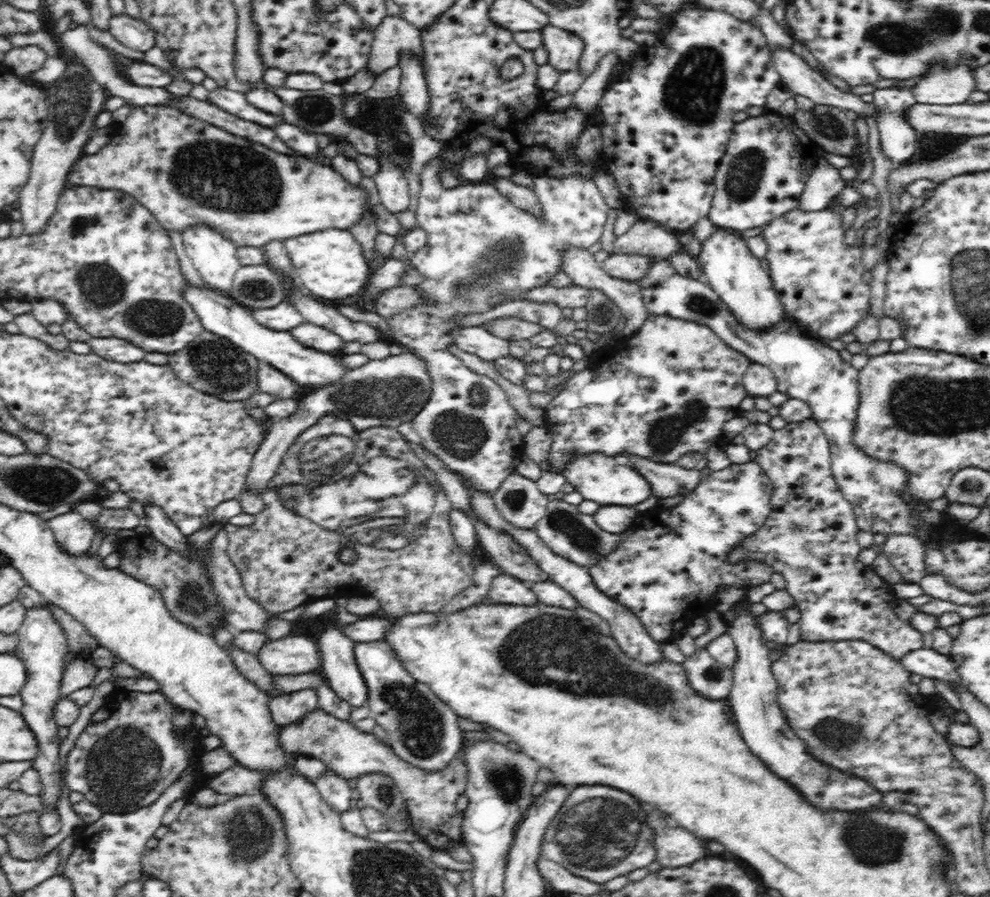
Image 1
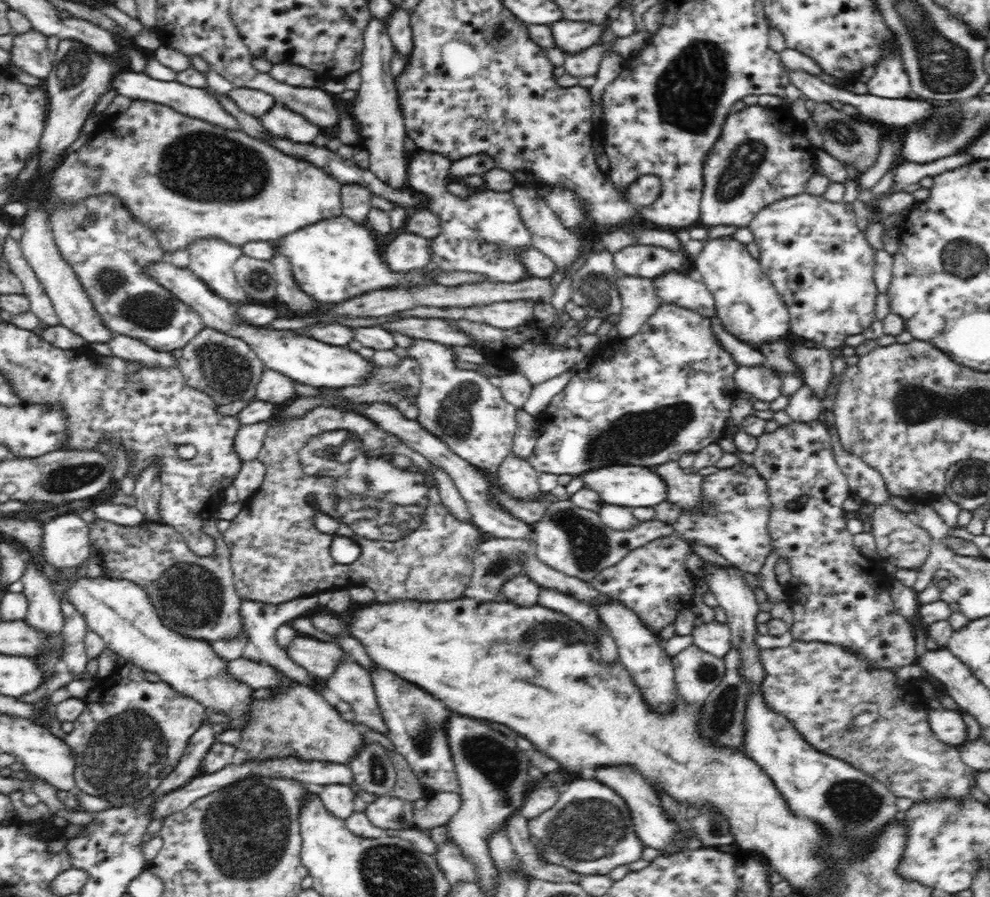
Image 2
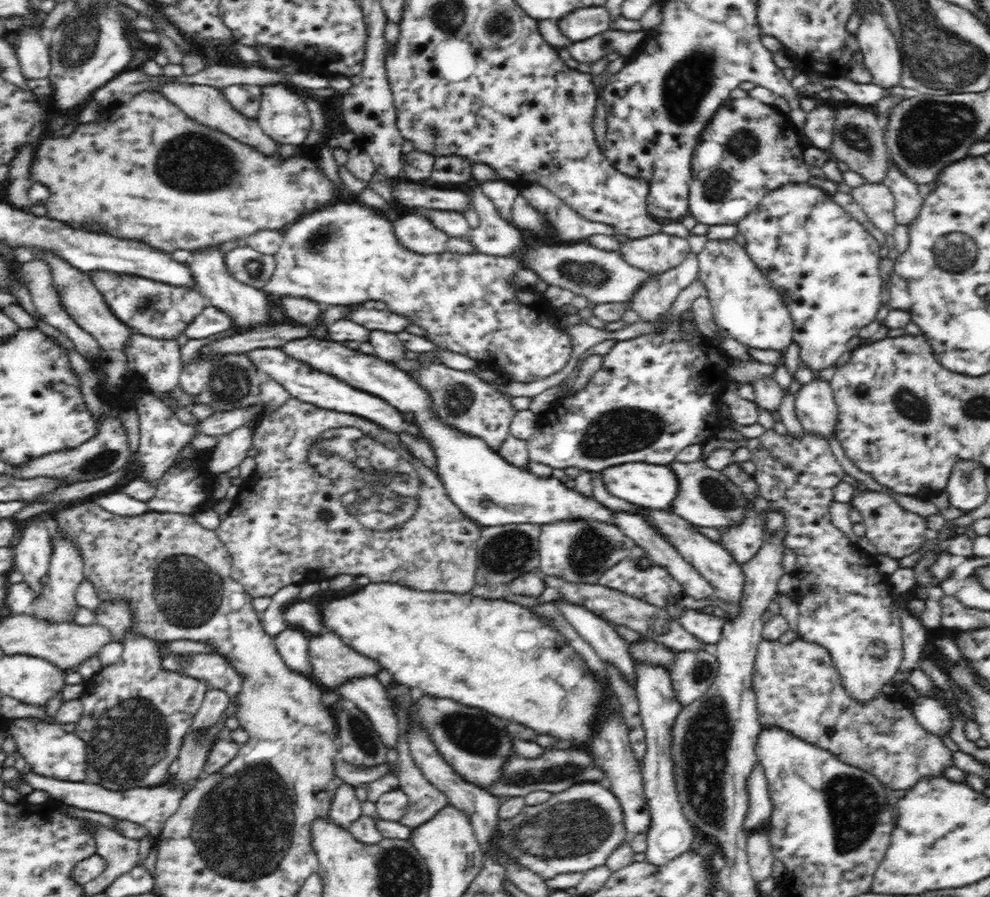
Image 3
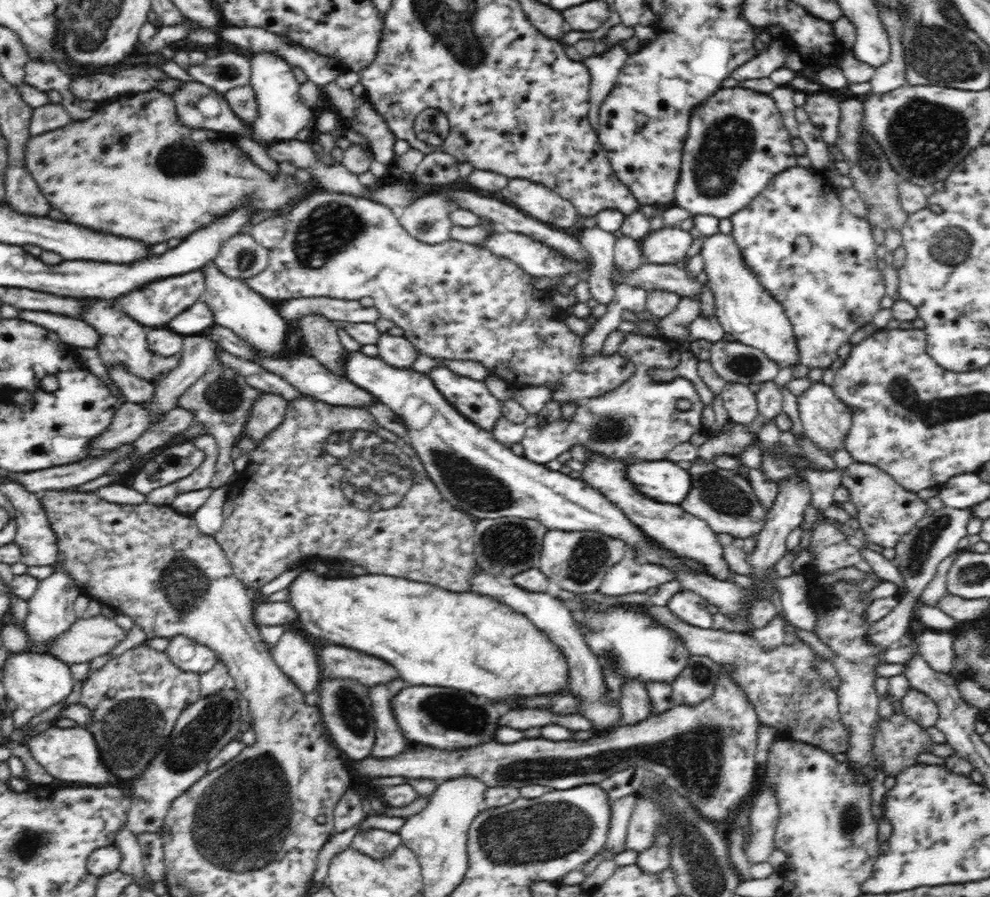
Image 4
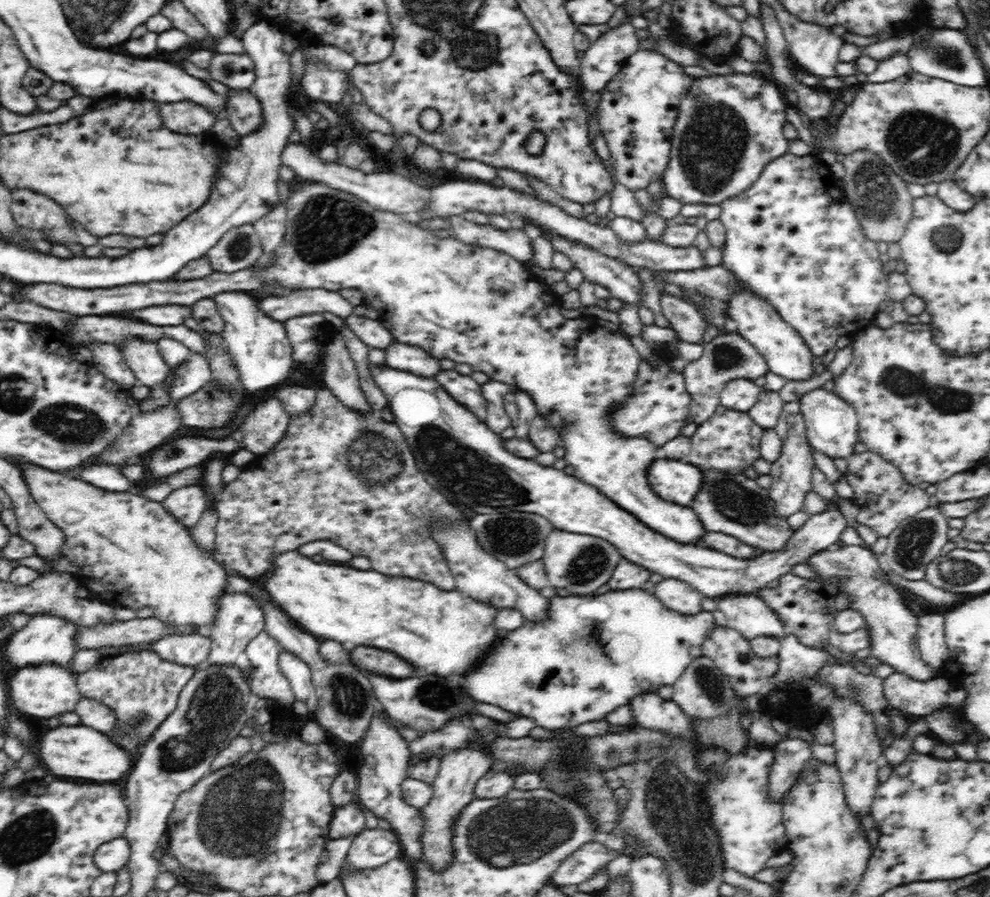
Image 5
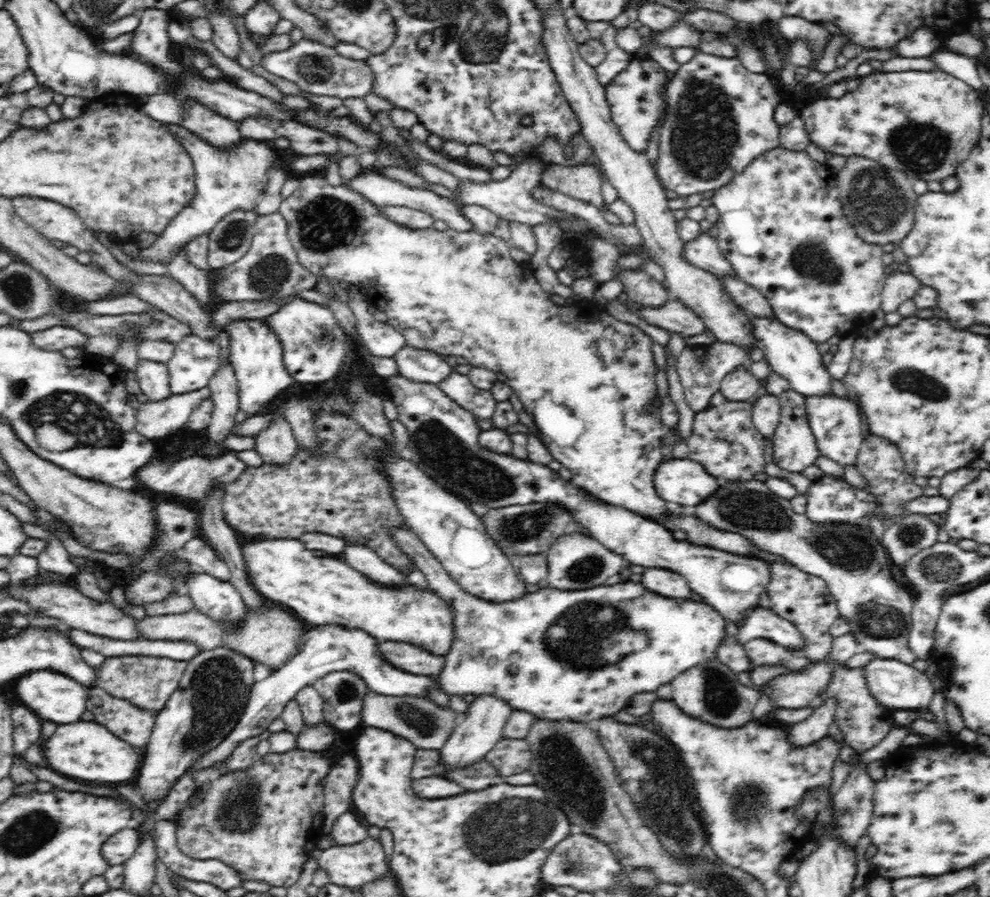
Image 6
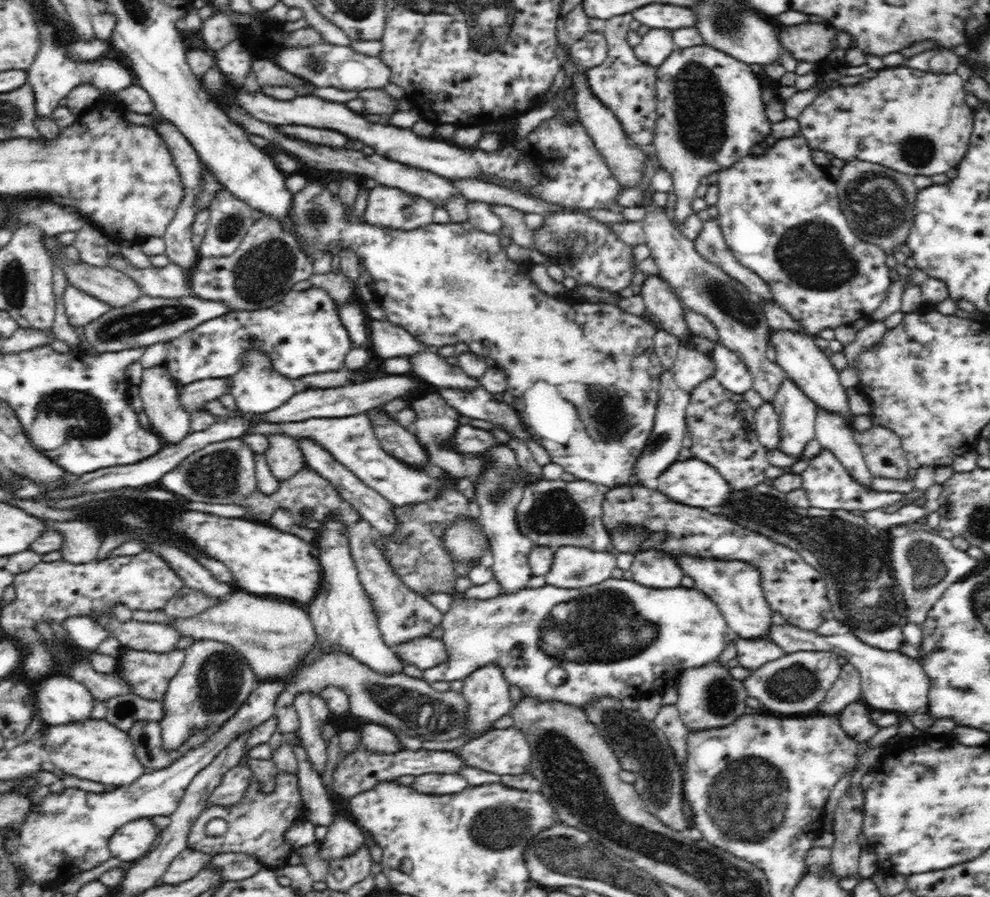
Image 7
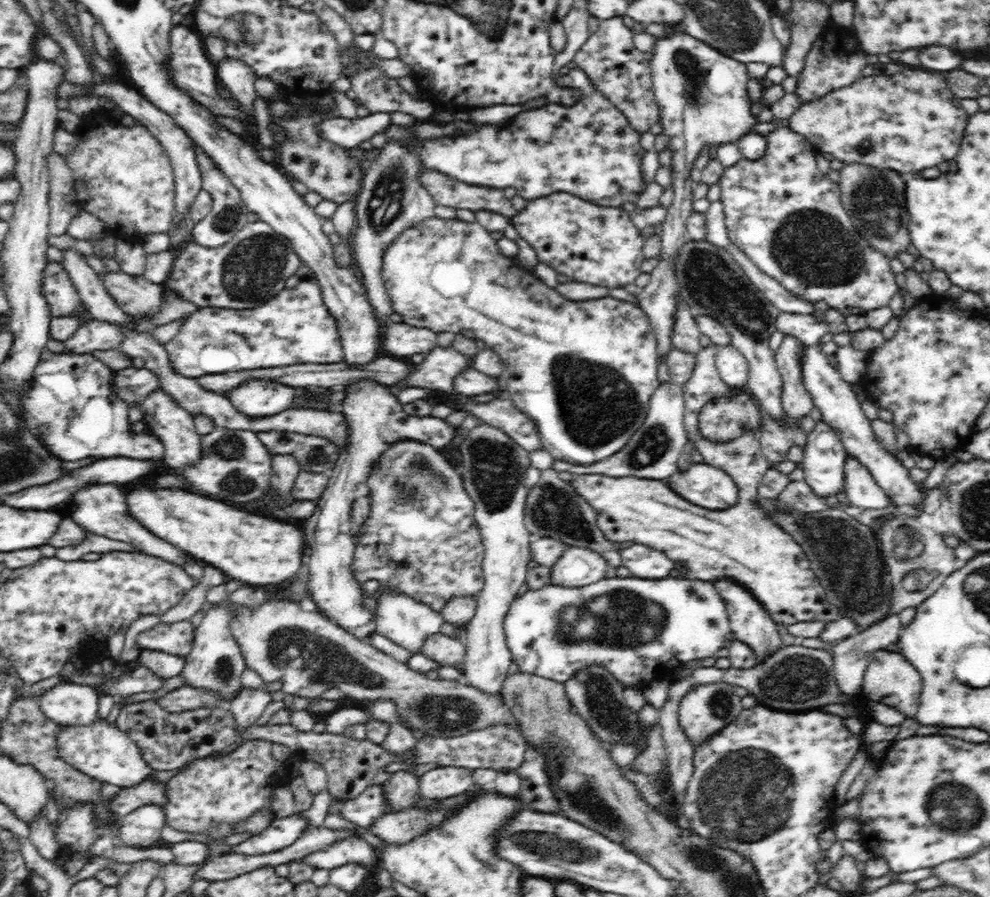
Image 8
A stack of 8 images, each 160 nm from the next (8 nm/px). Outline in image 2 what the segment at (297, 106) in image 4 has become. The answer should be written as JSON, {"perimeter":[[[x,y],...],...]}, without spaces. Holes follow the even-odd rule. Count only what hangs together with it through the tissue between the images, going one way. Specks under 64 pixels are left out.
{"perimeter":[[[277,102],[259,120],[272,137],[301,144],[312,143],[323,132],[319,126],[312,126],[309,120],[304,120],[297,112],[290,112],[289,108]]]}

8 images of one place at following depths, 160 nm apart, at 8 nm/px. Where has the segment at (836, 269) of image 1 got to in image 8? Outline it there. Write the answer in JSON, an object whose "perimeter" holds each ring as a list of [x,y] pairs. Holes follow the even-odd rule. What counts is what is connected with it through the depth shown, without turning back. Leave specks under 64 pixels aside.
{"perimeter":[[[782,126],[776,128],[774,132],[770,132],[766,136],[767,148],[766,153],[758,160],[748,160],[742,157],[733,166],[725,168],[721,174],[721,203],[723,204],[723,213],[725,214],[725,225],[729,239],[762,271],[764,274],[771,276],[778,281],[785,290],[794,293],[798,298],[806,302],[820,302],[824,300],[829,308],[837,310],[840,314],[850,316],[852,314],[864,315],[869,310],[876,310],[877,308],[888,306],[888,302],[894,294],[899,290],[896,284],[896,274],[892,273],[890,269],[889,257],[874,247],[870,247],[867,240],[852,226],[850,216],[846,214],[846,209],[842,204],[841,192],[839,183],[836,183],[820,172],[816,167],[816,156],[813,150],[809,148],[809,143],[804,136],[797,132],[790,130],[790,127]]]}

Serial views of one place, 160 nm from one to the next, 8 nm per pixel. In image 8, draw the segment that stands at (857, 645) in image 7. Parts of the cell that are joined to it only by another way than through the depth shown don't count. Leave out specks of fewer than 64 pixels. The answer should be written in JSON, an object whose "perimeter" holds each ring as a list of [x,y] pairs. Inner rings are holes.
{"perimeter":[[[882,649],[876,651],[867,664],[860,694],[869,700],[895,708],[898,712],[906,715],[906,718],[912,718],[918,708],[922,686],[923,682],[918,669],[914,668],[914,665],[910,664],[902,653]]]}

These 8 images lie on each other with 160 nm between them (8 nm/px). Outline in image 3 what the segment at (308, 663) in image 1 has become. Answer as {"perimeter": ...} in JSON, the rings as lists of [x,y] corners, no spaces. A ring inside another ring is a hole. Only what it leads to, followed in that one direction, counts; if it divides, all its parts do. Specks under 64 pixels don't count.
{"perimeter":[[[325,631],[312,637],[308,641],[308,654],[312,678],[328,687],[337,687],[354,677],[374,677],[382,669],[378,661],[356,652],[334,632]]]}

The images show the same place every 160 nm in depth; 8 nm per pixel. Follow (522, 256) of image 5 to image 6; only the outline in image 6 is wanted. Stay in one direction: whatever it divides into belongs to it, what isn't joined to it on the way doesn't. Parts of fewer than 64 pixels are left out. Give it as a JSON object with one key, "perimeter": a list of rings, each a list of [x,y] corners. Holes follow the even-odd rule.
{"perimeter":[[[372,172],[372,173],[358,173],[354,178],[349,180],[350,189],[361,194],[364,198],[367,198],[377,207],[380,206],[407,206],[414,210],[420,210],[426,212],[430,216],[434,217],[434,220],[442,220],[446,222],[448,228],[455,230],[456,232],[466,232],[466,230],[474,230],[474,225],[466,219],[464,213],[458,209],[458,206],[454,205],[450,199],[440,196],[427,189],[418,189],[406,185],[402,182],[398,182],[394,179],[388,178],[384,173]]]}

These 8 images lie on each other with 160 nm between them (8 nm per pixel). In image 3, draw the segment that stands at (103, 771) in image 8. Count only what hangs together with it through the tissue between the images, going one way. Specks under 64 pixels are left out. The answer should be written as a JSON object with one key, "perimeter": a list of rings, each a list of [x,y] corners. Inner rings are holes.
{"perimeter":[[[13,719],[8,722],[7,736],[14,739],[17,751],[26,759],[28,771],[68,782],[85,780],[86,744],[74,733],[64,731],[60,723]]]}

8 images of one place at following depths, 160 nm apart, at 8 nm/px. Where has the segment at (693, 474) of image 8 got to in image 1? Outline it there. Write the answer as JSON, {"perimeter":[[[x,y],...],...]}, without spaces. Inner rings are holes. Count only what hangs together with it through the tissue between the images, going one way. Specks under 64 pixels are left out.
{"perimeter":[[[590,453],[572,457],[562,468],[561,473],[566,477],[568,484],[576,488],[576,492],[584,494],[584,500],[598,502],[602,506],[616,504],[616,506],[634,506],[646,500],[652,490],[648,482],[632,468],[616,464],[614,458],[602,453]]]}

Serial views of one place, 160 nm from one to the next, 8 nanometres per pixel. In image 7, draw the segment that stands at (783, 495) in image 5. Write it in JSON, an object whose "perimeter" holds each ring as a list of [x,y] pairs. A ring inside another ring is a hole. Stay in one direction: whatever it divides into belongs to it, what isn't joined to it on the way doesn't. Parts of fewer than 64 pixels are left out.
{"perimeter":[[[786,378],[772,404],[779,418],[779,451],[797,461],[801,459],[806,444],[815,438],[816,403]]]}

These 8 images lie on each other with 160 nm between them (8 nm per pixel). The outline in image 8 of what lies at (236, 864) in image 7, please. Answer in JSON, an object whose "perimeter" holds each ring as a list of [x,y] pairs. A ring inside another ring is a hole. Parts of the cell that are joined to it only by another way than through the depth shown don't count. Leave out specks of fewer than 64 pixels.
{"perimeter":[[[300,813],[274,818],[262,834],[256,834],[239,843],[233,848],[233,852],[248,856],[278,852],[278,850],[294,844],[294,840],[300,838],[300,832],[306,830],[308,826],[308,821]]]}

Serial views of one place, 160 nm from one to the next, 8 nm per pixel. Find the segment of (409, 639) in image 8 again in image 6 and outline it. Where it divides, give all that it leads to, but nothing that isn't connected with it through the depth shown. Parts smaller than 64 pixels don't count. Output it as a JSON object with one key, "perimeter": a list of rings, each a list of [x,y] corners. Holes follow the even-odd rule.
{"perimeter":[[[346,545],[341,559],[380,585],[403,587],[410,584],[405,574],[382,561],[374,550],[363,545]]]}

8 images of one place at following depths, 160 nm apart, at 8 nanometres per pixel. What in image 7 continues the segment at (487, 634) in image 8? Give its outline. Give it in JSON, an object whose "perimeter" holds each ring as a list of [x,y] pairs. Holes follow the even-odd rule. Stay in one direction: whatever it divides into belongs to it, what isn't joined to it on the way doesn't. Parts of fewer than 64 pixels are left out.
{"perimeter":[[[494,444],[490,450],[480,452],[478,457],[486,459],[486,468],[478,476],[475,485],[476,496],[474,501],[480,507],[481,516],[477,518],[481,531],[486,535],[489,543],[489,567],[493,577],[498,580],[504,595],[512,594],[526,588],[526,583],[533,576],[530,570],[529,555],[534,547],[532,540],[518,529],[518,503],[522,500],[526,486],[522,483],[519,472],[521,466],[516,455],[507,444]],[[486,664],[482,668],[472,672],[468,678],[462,680],[462,693],[463,697],[468,703],[468,712],[465,720],[465,734],[472,734],[468,738],[476,738],[482,736],[484,732],[494,729],[494,722],[500,718],[509,714],[510,708],[512,708],[513,703],[510,699],[510,688],[509,684],[506,682],[503,671],[499,666],[495,664]]]}

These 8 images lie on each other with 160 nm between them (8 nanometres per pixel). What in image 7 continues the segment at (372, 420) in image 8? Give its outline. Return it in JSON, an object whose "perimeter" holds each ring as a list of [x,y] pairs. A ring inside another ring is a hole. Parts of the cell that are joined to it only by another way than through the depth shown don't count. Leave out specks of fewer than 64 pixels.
{"perimeter":[[[460,424],[458,430],[454,432],[448,447],[452,447],[454,451],[459,453],[470,452],[470,454],[478,455],[480,452],[484,452],[484,450],[490,450],[494,444],[499,444],[499,442],[490,431],[470,424]],[[331,515],[331,518],[322,524],[324,529],[317,533],[316,538],[320,549],[317,560],[322,566],[322,586],[318,588],[314,600],[305,607],[312,619],[314,631],[318,635],[318,645],[321,648],[328,648],[330,644],[337,646],[337,650],[349,654],[378,674],[402,672],[402,661],[382,638],[369,594],[360,582],[347,537],[349,528],[342,525],[336,515]]]}

